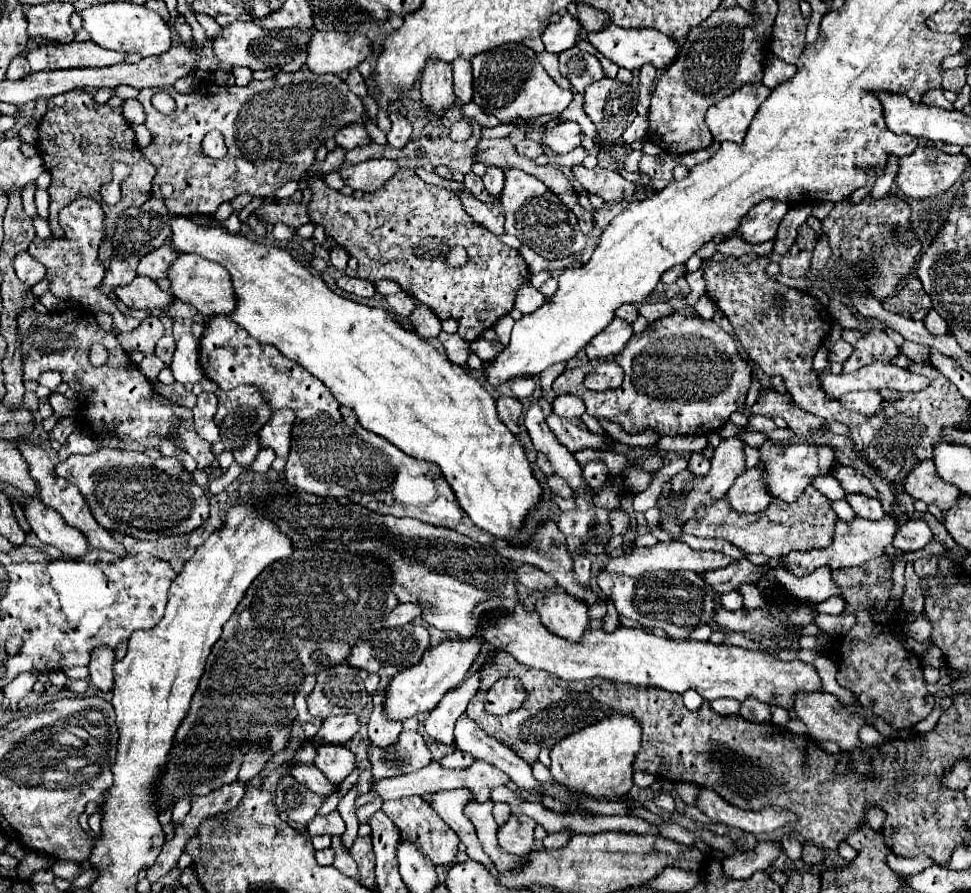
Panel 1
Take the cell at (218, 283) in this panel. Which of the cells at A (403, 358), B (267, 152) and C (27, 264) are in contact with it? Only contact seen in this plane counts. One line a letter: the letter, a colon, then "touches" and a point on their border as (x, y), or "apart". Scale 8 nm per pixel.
A: touches (224, 268)
B: apart
C: apart

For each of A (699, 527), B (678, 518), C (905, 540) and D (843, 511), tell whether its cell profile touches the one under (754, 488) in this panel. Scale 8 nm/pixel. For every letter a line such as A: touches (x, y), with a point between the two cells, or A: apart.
A: touches (745, 512)
B: touches (733, 482)
C: apart
D: apart

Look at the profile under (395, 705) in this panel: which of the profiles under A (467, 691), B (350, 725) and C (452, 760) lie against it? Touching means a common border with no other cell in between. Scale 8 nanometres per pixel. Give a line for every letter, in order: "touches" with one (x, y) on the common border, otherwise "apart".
A: touches (446, 692)
B: apart
C: apart

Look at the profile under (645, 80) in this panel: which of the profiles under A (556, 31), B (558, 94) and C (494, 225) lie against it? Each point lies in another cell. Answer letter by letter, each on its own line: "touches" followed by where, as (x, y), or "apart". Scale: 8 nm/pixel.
A: apart
B: apart
C: apart

